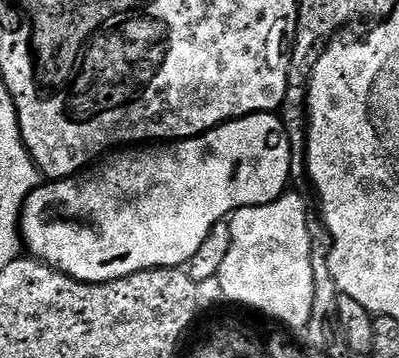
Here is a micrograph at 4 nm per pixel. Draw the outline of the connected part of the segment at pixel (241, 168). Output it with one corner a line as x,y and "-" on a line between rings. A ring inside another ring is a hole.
258,112
255,116
243,116
239,120
231,120
227,124
220,124
219,127
208,132
202,132
200,136
194,136
188,140
155,142
150,146
127,146
122,150
112,151
106,158
100,159
90,170
84,171
74,178
40,183
39,187
27,195
27,200
19,213
21,240
26,251
36,260
43,260
49,266
61,270
74,280
80,280
86,284
113,282
154,268
177,268
186,265
187,261
193,258
193,254
197,254
201,242
205,242
209,230
213,230
213,226
217,222
227,220
231,213
239,208
273,202
278,196
288,191
290,180
291,147
289,146
287,131
283,129
282,119
269,112

